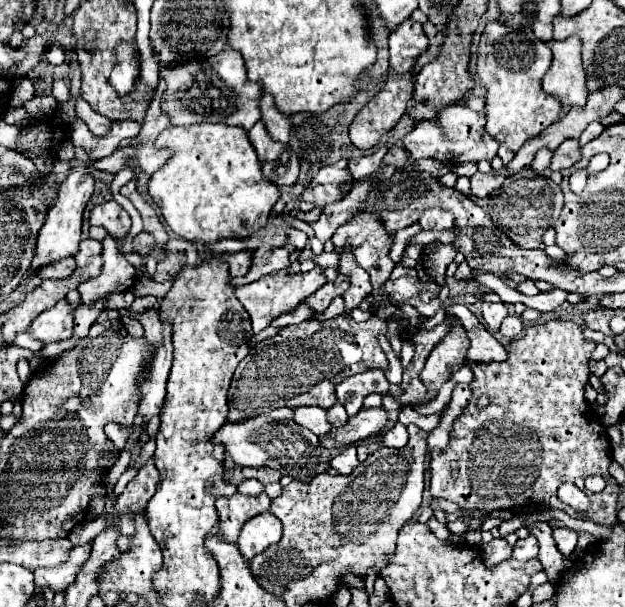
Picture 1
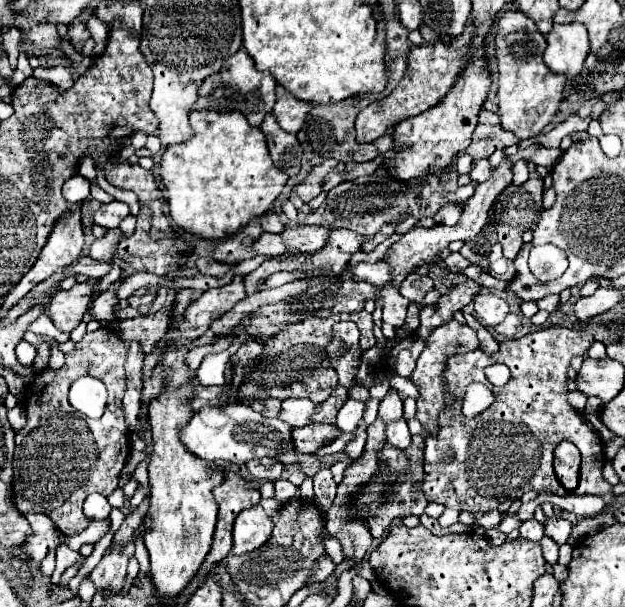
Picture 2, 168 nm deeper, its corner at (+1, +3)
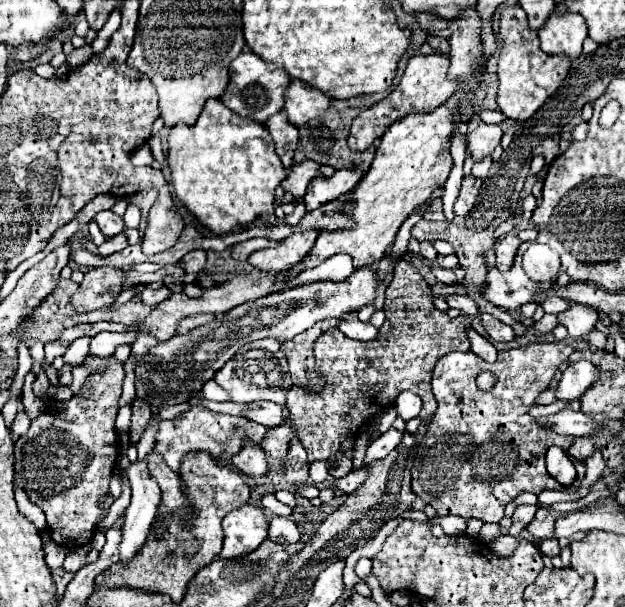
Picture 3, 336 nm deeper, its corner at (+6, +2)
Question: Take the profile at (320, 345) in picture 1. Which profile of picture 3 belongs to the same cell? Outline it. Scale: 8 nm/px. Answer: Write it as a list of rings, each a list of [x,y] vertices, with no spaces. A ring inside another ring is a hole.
[[[326,319],[310,327],[308,331],[296,335],[294,339],[282,345],[282,351],[290,365],[290,375],[294,383],[300,383],[304,389],[318,393],[322,389],[322,377],[314,371],[314,353],[312,345],[320,333],[328,331],[328,327],[336,327],[340,319]]]

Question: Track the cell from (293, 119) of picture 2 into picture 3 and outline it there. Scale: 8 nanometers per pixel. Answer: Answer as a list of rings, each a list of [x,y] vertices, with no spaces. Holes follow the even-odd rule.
[[[292,81],[286,91],[284,111],[288,113],[290,123],[294,123],[296,127],[302,127],[310,119],[322,115],[328,109],[330,101],[332,99],[320,89],[310,87],[308,83],[302,83],[302,81]]]

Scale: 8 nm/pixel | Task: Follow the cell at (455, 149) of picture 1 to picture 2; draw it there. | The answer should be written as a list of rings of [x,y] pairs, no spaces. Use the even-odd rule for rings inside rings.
[[[481,110],[479,112],[479,124],[473,132],[473,142],[463,152],[469,154],[471,158],[479,160],[479,158],[489,158],[489,154],[493,154],[495,150],[503,150],[503,148],[513,146],[517,142],[519,142],[517,136],[509,134],[507,130],[501,130],[499,116],[495,112]]]

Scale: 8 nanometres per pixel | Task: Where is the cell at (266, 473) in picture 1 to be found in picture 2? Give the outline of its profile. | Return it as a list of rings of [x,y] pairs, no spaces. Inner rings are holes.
[[[255,458],[255,460],[249,460],[245,466],[253,474],[253,478],[269,480],[269,482],[279,480],[281,472],[283,472],[283,464],[277,460],[271,460],[271,458]]]

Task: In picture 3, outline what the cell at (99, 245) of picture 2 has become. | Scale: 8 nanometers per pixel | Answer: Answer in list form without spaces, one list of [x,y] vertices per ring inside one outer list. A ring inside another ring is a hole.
[[[120,233],[120,235],[112,237],[112,239],[106,239],[106,241],[98,247],[98,255],[108,257],[108,255],[112,255],[112,253],[122,251],[124,247],[128,247],[128,237],[126,237],[124,233]]]

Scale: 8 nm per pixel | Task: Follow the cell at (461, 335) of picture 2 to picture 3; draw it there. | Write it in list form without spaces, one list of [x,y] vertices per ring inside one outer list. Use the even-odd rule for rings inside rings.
[[[410,261],[396,263],[394,279],[386,289],[384,313],[386,321],[372,341],[348,339],[336,327],[322,333],[314,343],[314,359],[316,371],[324,377],[324,389],[312,395],[300,385],[292,385],[288,391],[290,417],[310,465],[332,457],[346,437],[356,437],[380,411],[392,407],[400,391],[414,391],[422,399],[420,417],[430,419],[436,411],[436,399],[430,389],[436,361],[452,351],[470,351],[466,331],[472,327],[472,319],[466,315],[450,319],[438,311],[428,283]]]

